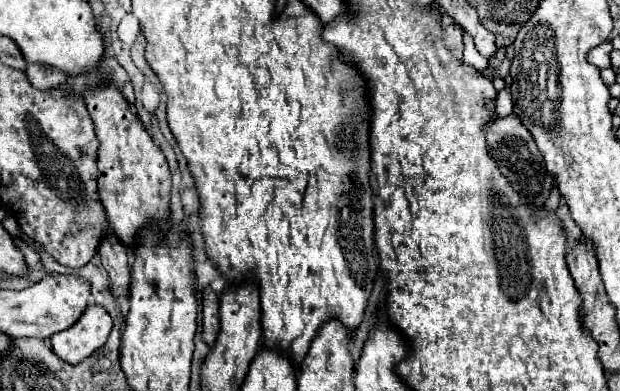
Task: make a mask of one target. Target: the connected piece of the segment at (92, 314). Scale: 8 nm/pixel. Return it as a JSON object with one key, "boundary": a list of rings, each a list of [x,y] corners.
{"boundary":[[[89,305],[73,327],[51,337],[51,347],[63,361],[81,363],[107,341],[111,327],[111,315],[101,305]]]}

